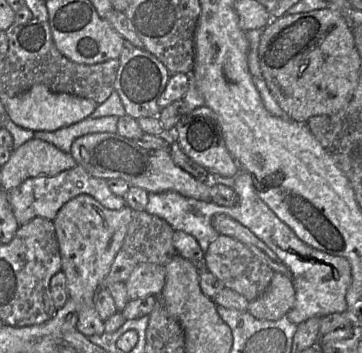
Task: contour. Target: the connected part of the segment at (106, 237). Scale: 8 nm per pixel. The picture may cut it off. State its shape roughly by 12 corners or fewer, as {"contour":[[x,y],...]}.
{"contour":[[92,196],[53,220],[76,329],[105,332],[95,299],[133,213]]}

